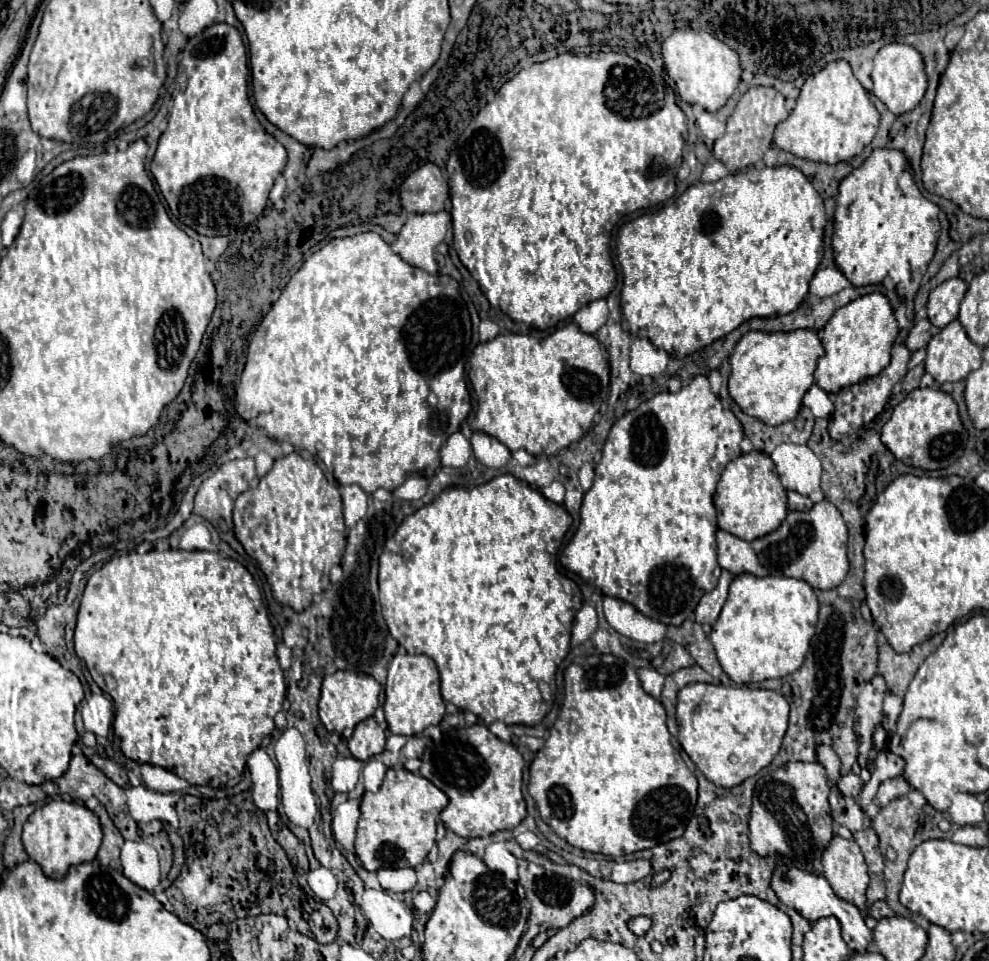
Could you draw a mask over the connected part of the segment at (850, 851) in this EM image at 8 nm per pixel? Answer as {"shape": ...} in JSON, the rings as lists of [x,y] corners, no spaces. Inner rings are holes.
{"shape":[[[833,836],[831,844],[823,852],[823,876],[835,890],[835,894],[859,908],[863,916],[869,916],[867,886],[869,874],[861,848],[855,840]]]}

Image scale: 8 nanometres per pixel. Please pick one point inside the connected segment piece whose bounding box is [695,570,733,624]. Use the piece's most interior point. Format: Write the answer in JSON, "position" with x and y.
{"position":[709,606]}

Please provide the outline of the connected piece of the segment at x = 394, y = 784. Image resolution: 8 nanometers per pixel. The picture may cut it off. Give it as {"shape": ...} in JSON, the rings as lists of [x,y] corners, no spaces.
{"shape":[[[403,766],[389,768],[379,792],[365,792],[361,798],[355,854],[363,862],[363,868],[377,872],[379,868],[415,868],[423,864],[435,846],[437,816],[447,802],[445,792],[419,772],[409,772]]]}

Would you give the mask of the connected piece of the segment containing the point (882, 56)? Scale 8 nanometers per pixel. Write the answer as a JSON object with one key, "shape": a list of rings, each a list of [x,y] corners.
{"shape":[[[887,44],[887,46],[883,46],[873,60],[871,80],[873,80],[873,94],[895,116],[913,110],[921,102],[921,98],[927,90],[927,76],[925,76],[921,54],[909,44]]]}

